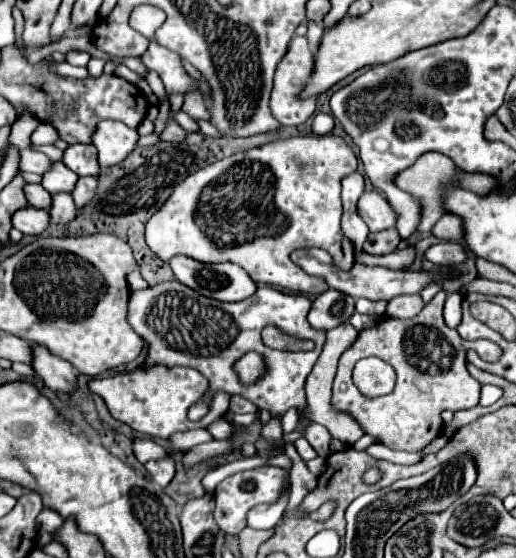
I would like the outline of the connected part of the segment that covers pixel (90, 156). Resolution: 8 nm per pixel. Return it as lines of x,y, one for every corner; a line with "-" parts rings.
76,143
76,145
70,145
66,151
64,151
64,157
62,157
62,163
72,169
76,175
98,175
98,159
96,159
96,151
94,151
94,145
90,143

